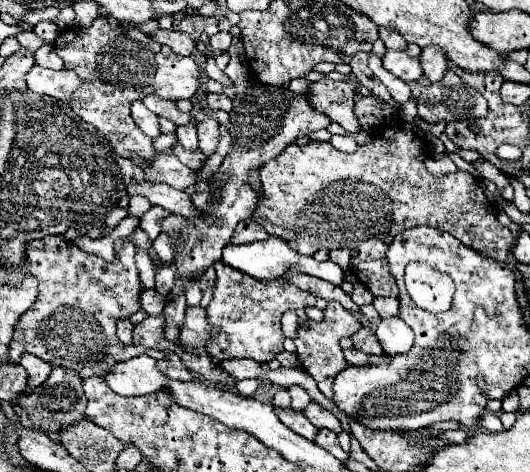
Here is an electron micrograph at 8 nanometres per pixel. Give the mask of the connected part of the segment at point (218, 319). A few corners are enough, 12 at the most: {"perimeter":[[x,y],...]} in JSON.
{"perimeter":[[221,261],[207,307],[219,361],[267,363],[283,351],[281,315],[315,305],[283,279]]}

